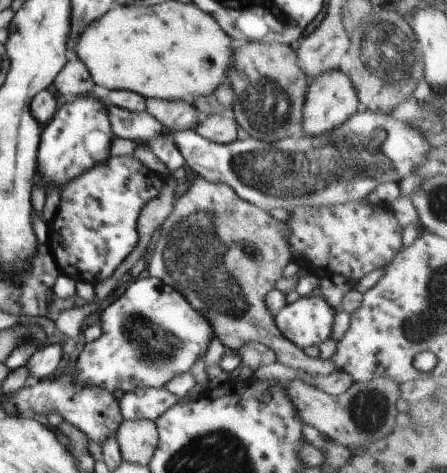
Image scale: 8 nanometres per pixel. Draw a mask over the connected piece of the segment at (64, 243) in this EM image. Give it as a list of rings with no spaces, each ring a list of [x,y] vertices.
[[[134,155],[110,156],[105,161],[96,163],[89,171],[69,180],[61,188],[61,201],[56,215],[48,221],[49,230],[57,230],[60,233],[60,248],[56,238],[50,238],[49,246],[60,272],[76,281],[89,282],[94,286],[110,278],[114,270],[135,249],[139,241],[137,220],[141,210],[147,202],[160,194],[163,184],[157,172],[144,166]]]

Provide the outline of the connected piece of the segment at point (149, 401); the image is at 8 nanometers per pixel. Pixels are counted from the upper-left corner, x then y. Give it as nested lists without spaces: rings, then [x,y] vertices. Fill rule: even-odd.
[[[135,387],[124,393],[118,402],[125,420],[148,419],[155,422],[166,409],[178,403],[179,399],[165,387]]]

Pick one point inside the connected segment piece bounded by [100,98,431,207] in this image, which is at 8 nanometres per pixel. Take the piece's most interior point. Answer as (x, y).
(368, 149)

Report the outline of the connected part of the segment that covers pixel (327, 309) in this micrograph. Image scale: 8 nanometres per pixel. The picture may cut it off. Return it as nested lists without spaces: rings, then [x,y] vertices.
[[[322,296],[300,297],[279,310],[275,323],[286,338],[304,349],[331,338],[335,312]]]

